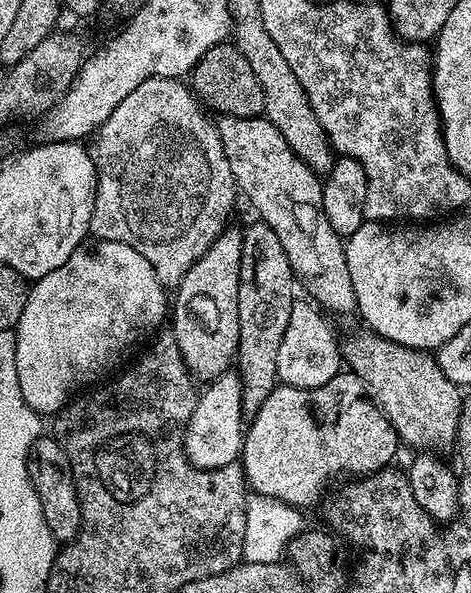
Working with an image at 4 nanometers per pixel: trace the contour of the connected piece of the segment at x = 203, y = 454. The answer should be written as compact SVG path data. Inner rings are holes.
M227 373L209 380L199 394L198 404L186 426L184 449L188 461L200 469L220 469L239 462L244 438L244 412L242 410L242 377ZM243 419L243 423L242 423Z

